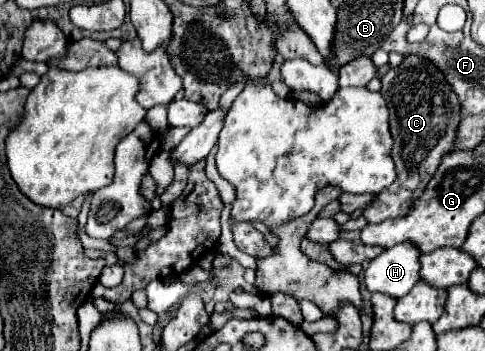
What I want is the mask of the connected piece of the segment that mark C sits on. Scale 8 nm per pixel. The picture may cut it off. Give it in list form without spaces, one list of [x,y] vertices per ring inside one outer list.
[[[408,56],[404,62],[388,70],[382,78],[382,90],[388,108],[390,108],[390,132],[394,138],[392,160],[396,164],[396,182],[384,188],[374,202],[364,208],[362,216],[368,224],[378,224],[388,218],[406,216],[416,198],[424,192],[424,186],[434,176],[442,158],[450,152],[452,142],[456,140],[456,126],[460,122],[460,102],[452,94],[448,82],[436,66],[424,62],[420,56]]]

